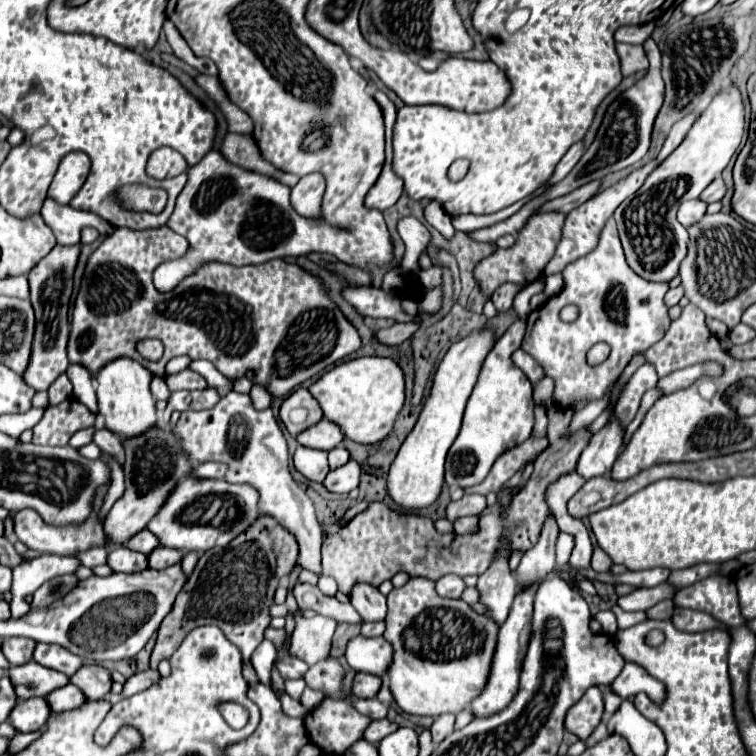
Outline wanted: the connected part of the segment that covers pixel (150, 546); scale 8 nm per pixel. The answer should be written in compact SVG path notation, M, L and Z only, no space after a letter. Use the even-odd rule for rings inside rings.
M141 530L139 534L131 536L129 542L127 542L127 548L129 548L129 550L141 552L141 554L149 554L149 552L155 550L157 546L159 546L159 540L157 540L149 530Z

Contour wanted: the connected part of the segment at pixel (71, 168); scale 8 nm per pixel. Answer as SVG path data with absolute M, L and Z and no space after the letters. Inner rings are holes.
M83 152L65 154L59 170L49 186L49 196L59 204L69 204L69 200L79 192L89 174L89 156Z

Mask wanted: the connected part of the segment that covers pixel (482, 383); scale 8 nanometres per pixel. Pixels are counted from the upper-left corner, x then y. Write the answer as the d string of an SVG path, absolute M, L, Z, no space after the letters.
M517 320L511 324L511 328L499 338L495 348L485 358L483 370L479 374L479 380L473 388L473 394L467 402L463 426L453 442L447 462L445 462L445 482L453 488L467 488L473 484L479 484L491 470L493 462L497 460L503 450L513 448L521 442L525 442L531 436L533 430L533 386L529 378L511 362L511 354L521 346L525 336L527 322Z

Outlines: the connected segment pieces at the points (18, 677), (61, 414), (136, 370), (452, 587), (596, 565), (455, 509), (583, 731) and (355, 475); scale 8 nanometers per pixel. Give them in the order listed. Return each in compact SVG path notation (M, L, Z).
M33 660L23 666L11 666L9 678L13 682L13 688L19 700L27 700L33 696L47 696L51 690L69 684L67 676L51 668L39 666Z
M65 400L53 408L47 408L41 422L33 428L33 444L65 446L77 430L94 426L97 414L83 404L79 410L79 406L77 401Z
M117 358L115 362L109 362L103 366L97 374L97 398L99 398L99 414L105 418L105 426L121 436L121 438L135 438L143 434L143 430L149 430L151 426L157 426L157 412L155 412L155 398L149 392L151 372L143 368L139 362L131 358Z
M443 576L435 582L435 590L443 598L459 598L465 590L465 584L459 576Z
M597 546L593 550L593 556L591 556L591 568L597 572L607 572L609 566L611 566L611 558Z
M465 494L461 500L451 502L447 506L447 518L453 522L459 516L477 516L485 508L485 496L481 494Z
M597 686L589 688L583 698L573 704L565 716L565 728L579 736L581 740L589 738L591 732L597 728L603 716L603 696Z
M349 460L345 466L329 470L327 478L323 480L323 486L333 494L349 494L353 488L359 486L361 478L361 466L355 460Z

